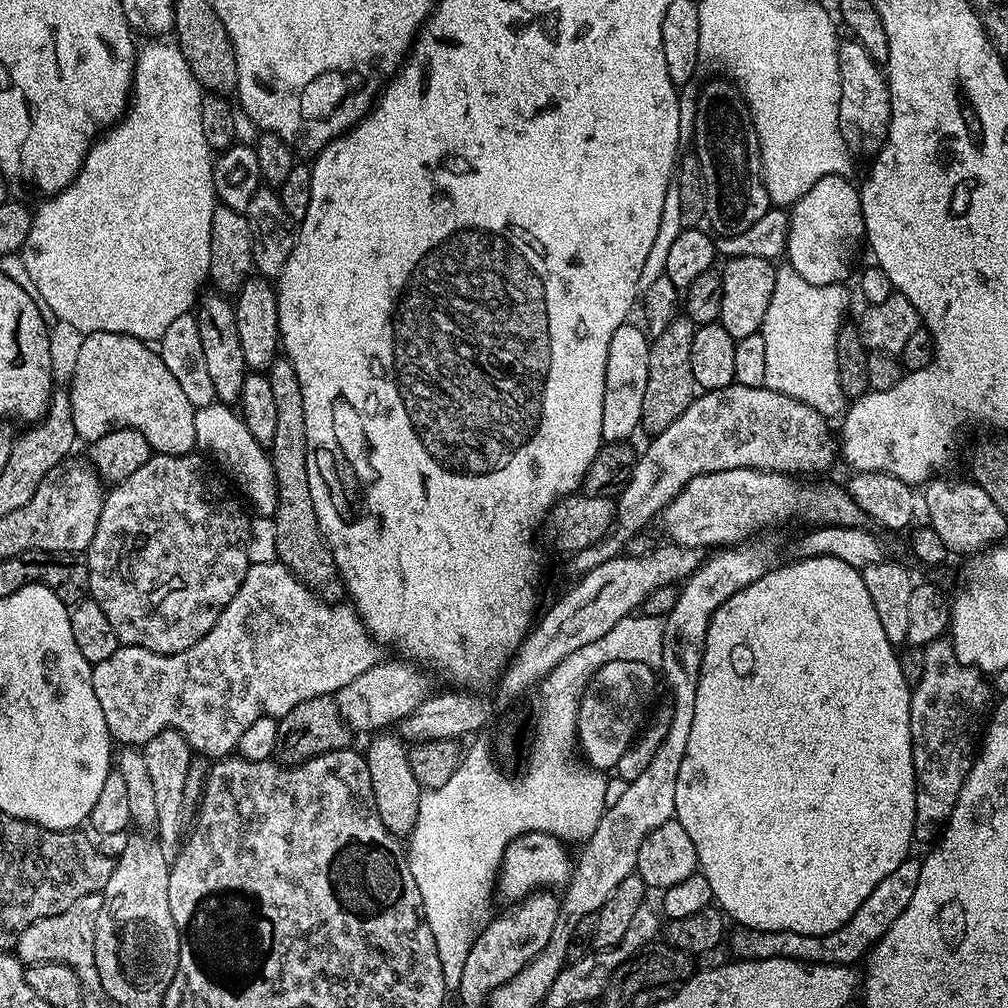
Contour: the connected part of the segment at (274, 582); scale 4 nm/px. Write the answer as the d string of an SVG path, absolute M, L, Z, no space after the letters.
M282 563L249 564L248 573L238 594L222 610L218 622L214 622L211 630L198 642L194 642L194 646L190 646L190 650L163 656L138 646L121 646L116 649L114 654L110 654L110 658L106 658L106 662L92 665L92 681L94 682L94 695L97 696L98 702L102 706L102 714L106 714L106 726L117 745L143 746L150 742L150 738L162 734L168 728L173 728L175 732L183 734L193 753L204 758L209 758L208 756L223 758L237 751L239 738L258 718L263 716L279 718L285 716L290 710L294 710L294 706L298 706L298 702L306 702L315 696L326 696L339 692L342 686L354 682L354 678L358 678L358 674L366 674L366 670L373 668L381 659L380 651L382 651L381 645L372 639L371 634L368 633L368 627L351 603L327 604L315 592L310 591L301 580L297 580L295 574Z

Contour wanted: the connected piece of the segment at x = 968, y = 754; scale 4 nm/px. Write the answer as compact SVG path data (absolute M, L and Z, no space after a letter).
M948 638L935 640L933 644L923 645L922 648L922 676L916 686L912 688L912 701L910 702L910 734L912 735L912 761L914 762L914 770L916 771L916 809L914 810L914 830L913 837L917 841L928 840L932 842L943 833L950 814L954 810L954 806L958 802L958 793L962 790L962 786L966 782L966 778L972 769L972 763L978 755L978 741L981 739L982 733L986 728L986 717L990 712L990 703L988 704L988 684L985 673L979 672L976 668L971 668L970 665L964 664L956 657L956 652L952 648L952 641Z

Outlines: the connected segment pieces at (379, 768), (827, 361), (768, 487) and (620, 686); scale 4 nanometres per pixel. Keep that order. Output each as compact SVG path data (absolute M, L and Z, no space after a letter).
M384 730L373 735L368 744L366 759L370 770L370 786L374 790L374 806L378 810L378 818L382 818L382 826L397 838L409 835L418 818L420 793L422 791L418 778L414 778L414 770L410 770L410 758L405 741L399 735Z
M777 267L774 294L759 330L766 342L766 387L806 402L826 418L839 417L846 408L836 361L838 330L848 312L848 292L844 287L843 283L814 286L798 270Z
M739 468L738 470L718 470L710 474L702 474L690 482L666 505L660 513L659 523L664 523L667 539L684 548L699 548L712 550L717 546L731 546L745 538L755 537L765 530L772 530L775 524L784 524L787 520L796 520L801 516L809 520L809 525L819 526L833 524L834 526L854 526L863 528L866 524L864 511L854 502L847 487L836 484L799 484L799 479L782 472L760 472L756 468Z
M606 662L606 666L594 674L578 706L578 748L592 767L615 769L618 758L626 754L645 723L644 711L652 700L656 680L658 684L657 673L642 662Z

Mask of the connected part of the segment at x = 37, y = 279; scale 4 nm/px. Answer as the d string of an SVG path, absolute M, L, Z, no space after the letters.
M152 38L149 44L140 44L136 53L136 69L132 75L132 95L130 103L119 121L107 129L89 148L80 173L67 184L63 192L47 197L40 209L35 209L30 226L30 234L26 234L24 247L19 256L26 264L27 273L34 281L41 294L40 304L49 313L53 312L64 324L69 324L79 334L89 332L113 332L126 334L145 342L158 342L162 334L170 327L174 318L182 318L182 314L192 312L197 307L198 297L208 280L210 270L210 234L214 222L214 210L218 206L216 187L212 181L213 149L206 142L206 134L202 134L202 101L205 93L196 81L196 75L190 70L179 44L164 38Z

